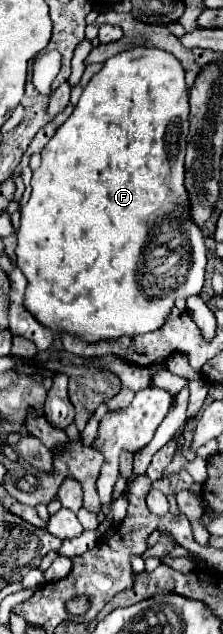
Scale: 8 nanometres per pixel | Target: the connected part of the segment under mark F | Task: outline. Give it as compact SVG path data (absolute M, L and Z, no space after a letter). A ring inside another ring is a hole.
M136 47L130 51L124 51L112 59L108 59L102 69L90 79L90 83L84 87L84 93L74 107L72 115L56 129L54 137L46 143L42 151L42 165L38 171L32 175L32 195L30 201L22 207L20 211L20 229L18 229L18 247L16 247L16 257L18 257L18 267L28 279L26 287L26 297L24 305L32 315L46 325L52 331L68 331L84 337L90 343L96 343L100 339L116 339L122 335L142 335L148 331L156 331L158 327L164 325L168 311L174 307L174 301L178 297L190 297L202 291L204 285L204 269L206 269L206 245L202 239L202 231L188 221L188 195L184 189L184 153L186 153L186 137L188 137L188 115L190 115L190 103L188 103L188 85L184 77L184 69L180 67L180 61L168 53L160 51L156 47ZM172 213L180 213L180 219L184 219L184 231L188 231L188 241L190 241L190 263L188 263L188 273L186 277L178 281L176 287L160 287L160 293L148 293L140 283L138 283L138 267L142 261L142 255L146 251L144 239L148 239L148 227L152 223L160 223L162 217L168 217Z

